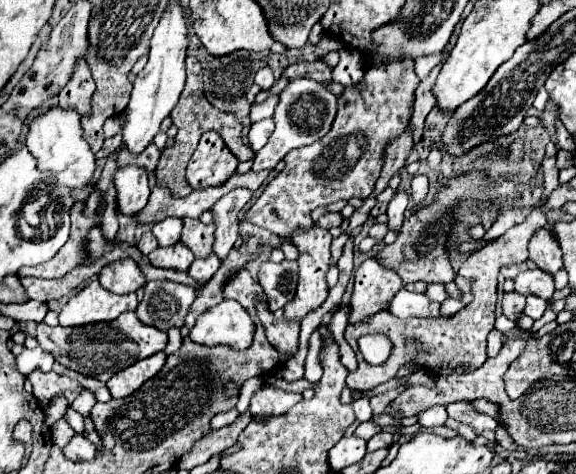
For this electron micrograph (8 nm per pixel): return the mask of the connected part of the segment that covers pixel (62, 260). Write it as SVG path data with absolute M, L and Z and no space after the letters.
M83 201L73 203L71 235L69 235L69 241L57 251L57 255L39 267L23 267L19 271L19 277L31 275L31 277L41 277L41 279L59 279L83 263L83 257L87 257L87 253L85 253L87 233L93 225L89 219L85 219L81 215L81 209L83 209Z

